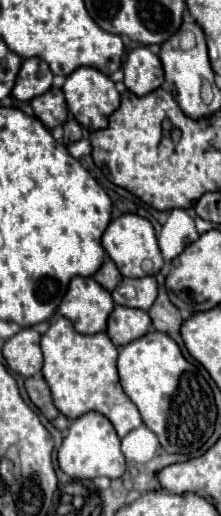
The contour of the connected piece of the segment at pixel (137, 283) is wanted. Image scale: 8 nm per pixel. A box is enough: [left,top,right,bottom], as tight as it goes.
[112,275,156,311]

